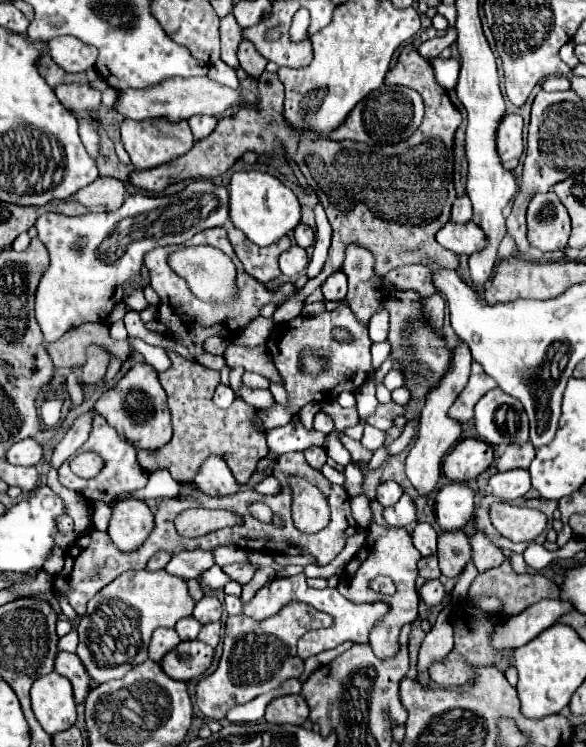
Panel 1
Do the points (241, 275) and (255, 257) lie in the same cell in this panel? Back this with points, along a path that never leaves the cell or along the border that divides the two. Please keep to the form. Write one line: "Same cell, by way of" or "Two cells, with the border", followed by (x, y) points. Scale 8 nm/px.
Two cells, with the border (227, 227), (228, 239), (234, 248), (236, 257), (242, 262), (244, 271), (247, 271), (248, 275), (255, 277), (256, 281), (264, 284)

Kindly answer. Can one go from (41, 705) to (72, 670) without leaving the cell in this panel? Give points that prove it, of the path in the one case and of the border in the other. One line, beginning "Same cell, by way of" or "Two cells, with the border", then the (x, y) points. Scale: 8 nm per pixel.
Two cells, with the border (54, 671), (70, 681), (77, 704)

